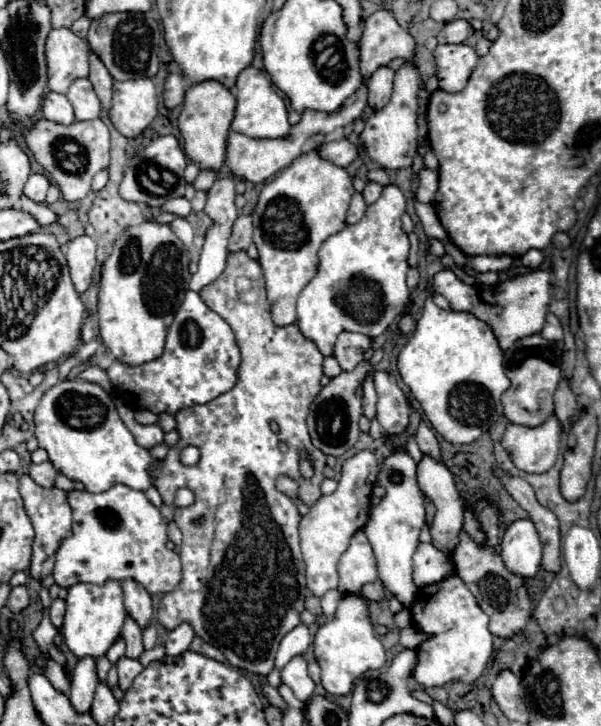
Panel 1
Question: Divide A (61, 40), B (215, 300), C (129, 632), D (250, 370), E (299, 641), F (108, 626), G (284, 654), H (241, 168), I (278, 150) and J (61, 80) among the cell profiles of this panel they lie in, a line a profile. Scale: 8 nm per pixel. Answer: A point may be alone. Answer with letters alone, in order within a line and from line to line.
A J
B D
C
E G
F
H I

